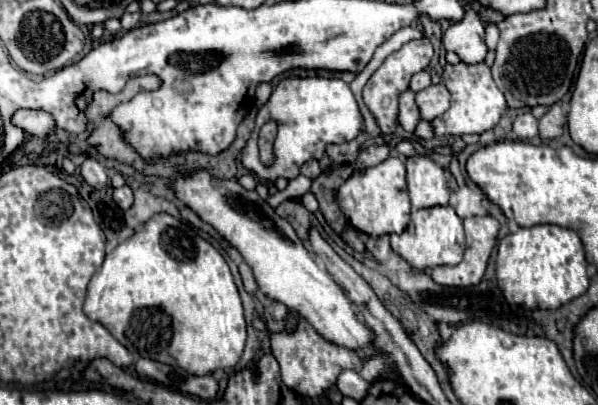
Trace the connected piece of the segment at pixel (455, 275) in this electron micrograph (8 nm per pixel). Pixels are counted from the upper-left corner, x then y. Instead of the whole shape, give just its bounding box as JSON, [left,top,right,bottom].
[431,216,499,286]

